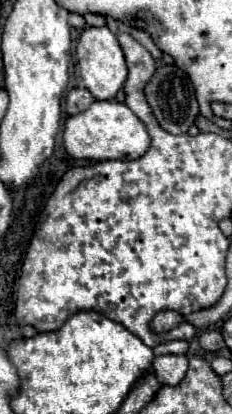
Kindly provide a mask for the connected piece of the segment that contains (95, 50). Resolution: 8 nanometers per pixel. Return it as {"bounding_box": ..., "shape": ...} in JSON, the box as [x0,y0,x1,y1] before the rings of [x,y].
{"bounding_box":[75,28,127,100],"shape":[[[85,28],[77,50],[75,50],[75,74],[83,80],[85,88],[97,98],[97,100],[111,100],[121,88],[127,78],[127,66],[125,66],[125,56],[123,50],[117,42],[117,36],[107,28]]]}

